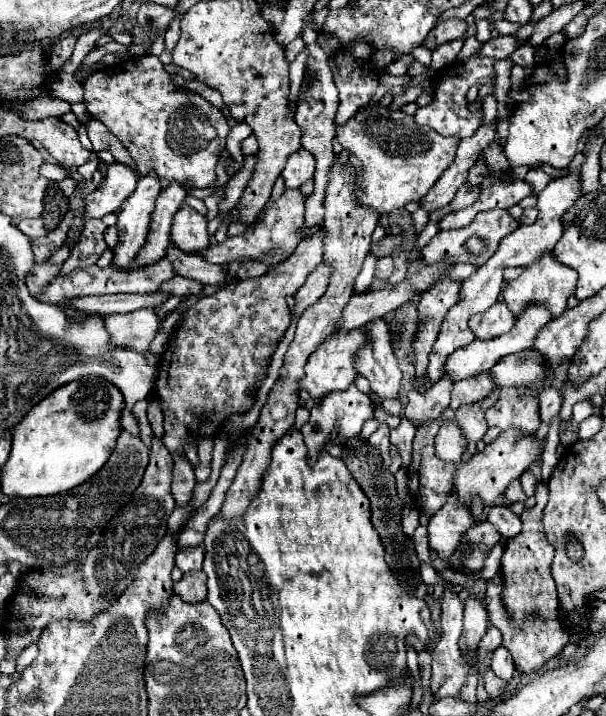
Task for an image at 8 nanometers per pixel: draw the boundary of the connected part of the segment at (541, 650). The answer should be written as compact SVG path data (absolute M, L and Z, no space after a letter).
M496 575L494 579L488 581L486 601L484 603L486 603L486 611L488 611L488 617L490 617L490 623L502 633L502 645L512 653L516 667L522 673L536 671L548 659L556 657L568 645L568 641L570 641L570 629L568 629L568 625L564 625L560 621L550 621L550 619L528 619L522 625L514 623L510 619L508 611L504 609L504 603L502 603L502 583L504 583L502 575Z

